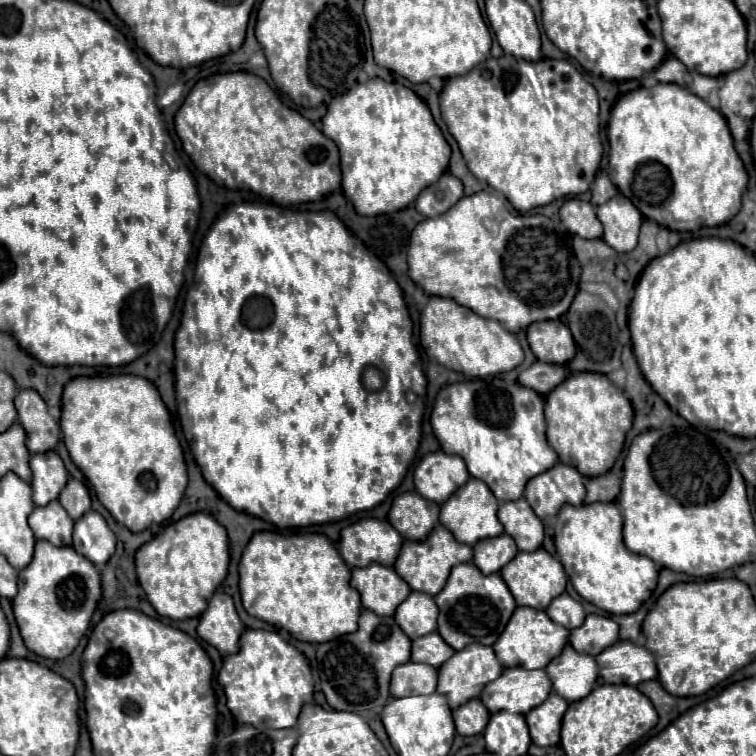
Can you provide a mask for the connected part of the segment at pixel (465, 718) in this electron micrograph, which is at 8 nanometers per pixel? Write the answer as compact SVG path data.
M473 698L469 702L465 702L463 706L459 706L457 710L453 710L453 720L455 720L455 728L461 736L473 736L485 730L487 722L489 722L489 712L485 710L483 702L479 698Z

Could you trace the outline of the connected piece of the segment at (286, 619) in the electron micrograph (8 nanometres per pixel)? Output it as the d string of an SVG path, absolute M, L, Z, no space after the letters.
M261 530L253 534L239 562L239 588L245 610L289 632L303 642L329 642L357 630L361 610L359 594L349 586L347 566L321 534L279 534Z

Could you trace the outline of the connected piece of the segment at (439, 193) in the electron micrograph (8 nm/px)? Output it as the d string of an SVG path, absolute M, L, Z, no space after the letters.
M445 172L435 184L427 186L415 200L417 212L421 212L427 218L435 218L437 214L443 214L463 196L463 184L459 178Z

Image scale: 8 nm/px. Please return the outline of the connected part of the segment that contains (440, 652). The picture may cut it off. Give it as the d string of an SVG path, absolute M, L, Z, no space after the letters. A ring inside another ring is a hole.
M437 632L415 638L411 644L411 660L431 664L435 668L441 666L441 662L445 662L445 658L451 658L453 654L455 650L449 644L445 644L445 640Z

